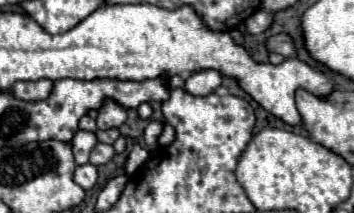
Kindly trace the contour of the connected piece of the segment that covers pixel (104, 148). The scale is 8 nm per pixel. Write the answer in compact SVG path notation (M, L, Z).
M96 145L96 147L92 149L92 153L90 153L90 163L98 167L98 165L108 163L112 157L114 157L112 145Z

